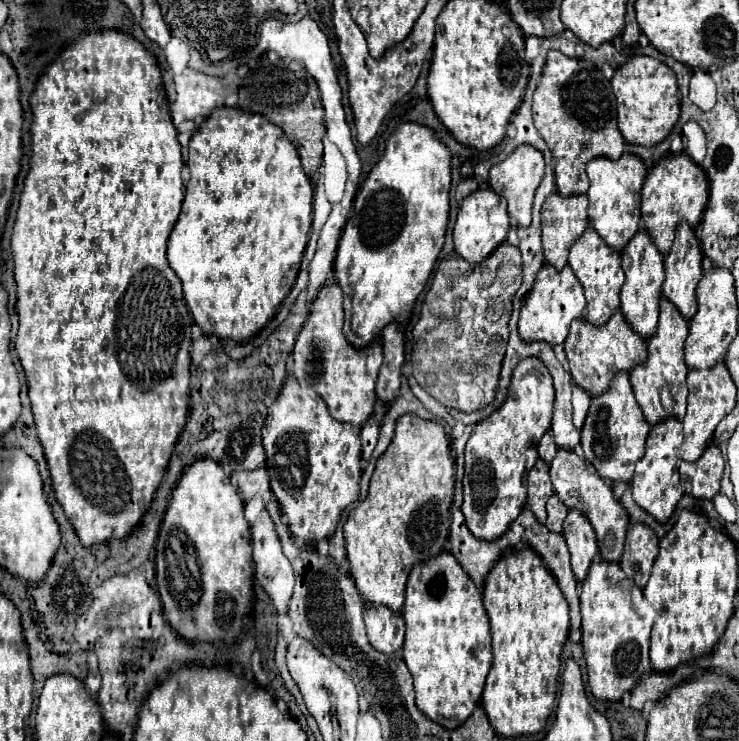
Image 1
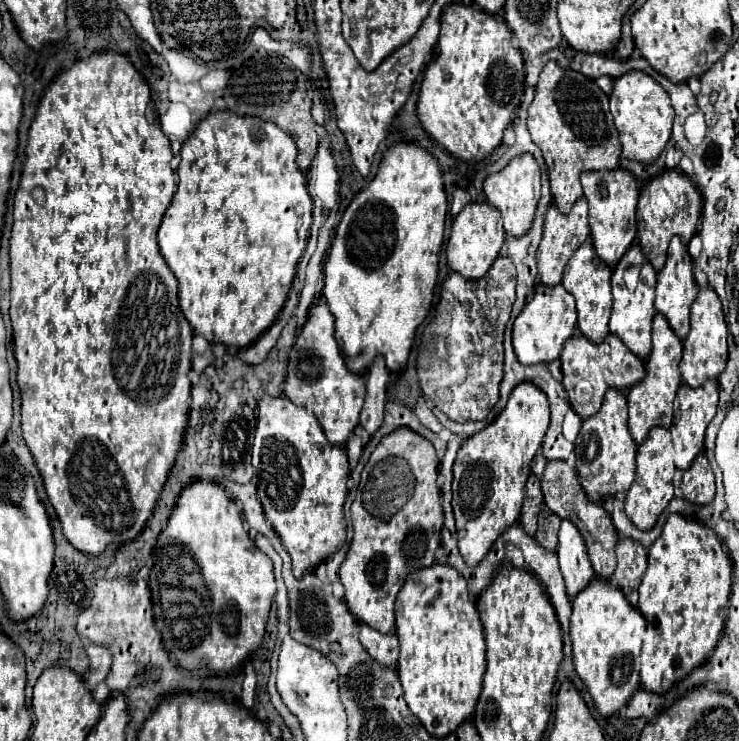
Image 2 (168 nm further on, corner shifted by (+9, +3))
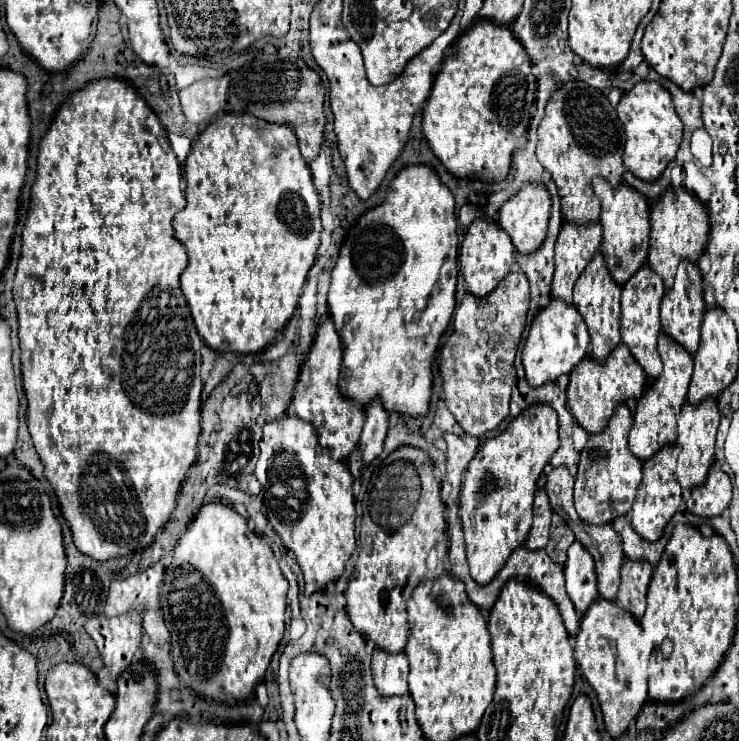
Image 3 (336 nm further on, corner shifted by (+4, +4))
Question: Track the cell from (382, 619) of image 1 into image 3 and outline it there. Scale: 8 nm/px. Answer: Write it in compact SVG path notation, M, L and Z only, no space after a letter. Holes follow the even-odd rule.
M374 648L372 652L372 676L378 692L382 696L408 694L408 658L404 652L392 654L384 648Z

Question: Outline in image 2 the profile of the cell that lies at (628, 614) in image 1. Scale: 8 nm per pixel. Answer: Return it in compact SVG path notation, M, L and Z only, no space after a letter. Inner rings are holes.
M595 577L573 599L569 635L575 671L603 717L615 715L639 689L639 653L645 629L647 621L641 611L631 609L625 595L609 581L599 581L599 577Z

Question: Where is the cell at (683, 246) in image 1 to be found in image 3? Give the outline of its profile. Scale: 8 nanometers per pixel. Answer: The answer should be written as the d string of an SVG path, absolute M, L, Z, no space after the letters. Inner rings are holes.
M682 260L676 272L674 286L666 290L662 298L662 308L660 308L660 318L662 318L662 330L670 334L670 338L676 338L678 344L682 344L690 354L696 352L698 342L700 342L700 322L704 314L704 286L702 286L702 274L698 266L690 260Z

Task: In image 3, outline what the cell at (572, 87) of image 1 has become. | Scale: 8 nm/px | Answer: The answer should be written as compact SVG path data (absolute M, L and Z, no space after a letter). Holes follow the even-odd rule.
M568 80L552 92L546 104L544 118L540 120L538 126L536 156L538 162L552 174L552 180L558 186L558 194L562 200L562 216L566 222L584 224L598 220L598 200L592 192L592 180L596 176L602 176L610 180L612 186L618 186L622 182L622 174L626 172L626 166L622 162L622 152L624 152L624 126L620 124L616 110L600 90L588 86L582 80Z

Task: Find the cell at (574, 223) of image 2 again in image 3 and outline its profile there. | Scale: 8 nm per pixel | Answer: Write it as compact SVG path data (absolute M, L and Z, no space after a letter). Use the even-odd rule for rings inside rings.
M564 222L556 240L554 258L556 270L552 280L552 296L572 302L572 286L588 260L598 252L602 240L602 226L594 224L570 224Z

